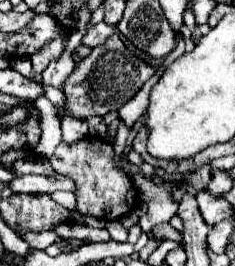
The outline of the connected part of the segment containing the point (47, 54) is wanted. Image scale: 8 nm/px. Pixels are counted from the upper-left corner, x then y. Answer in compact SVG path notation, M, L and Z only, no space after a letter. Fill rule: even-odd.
M56 37L55 41L51 41L51 45L45 45L39 53L35 53L35 57L31 57L33 71L35 71L37 75L41 75L41 73L47 69L47 65L49 65L51 61L59 59L65 49L64 43L62 37Z

